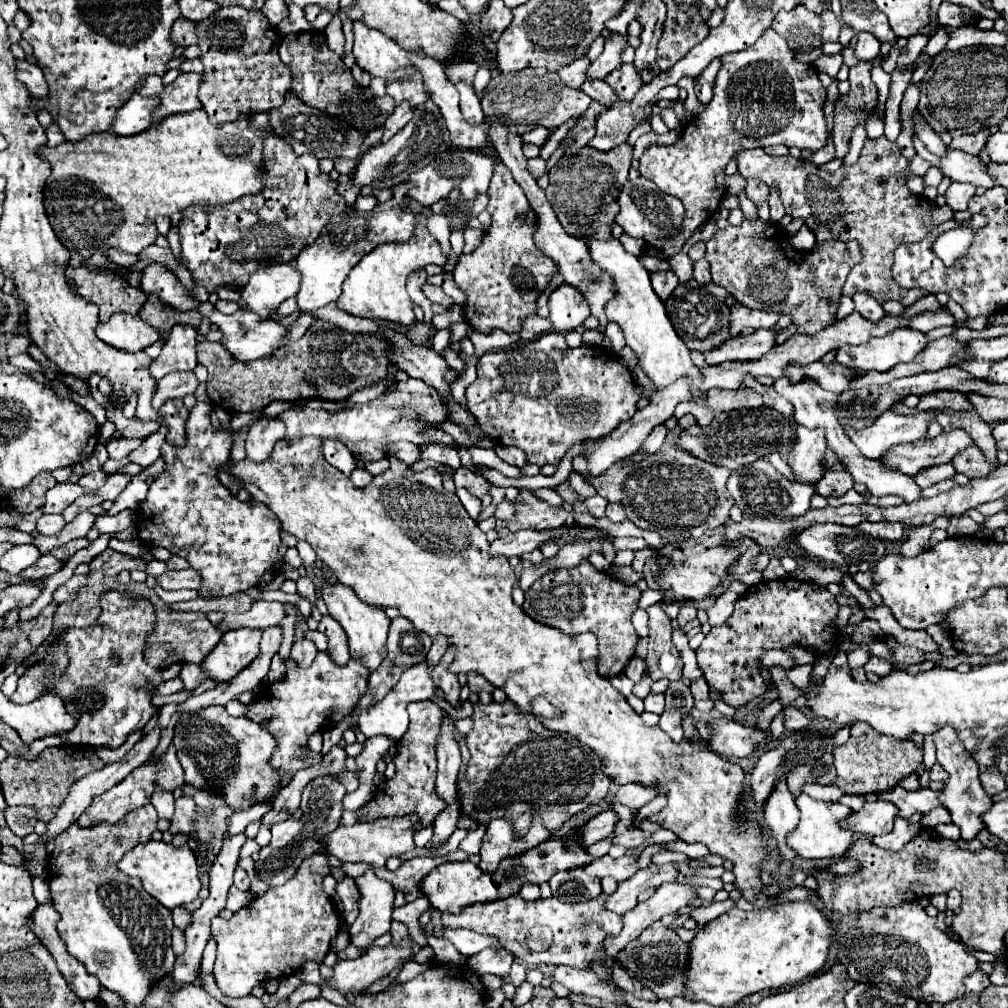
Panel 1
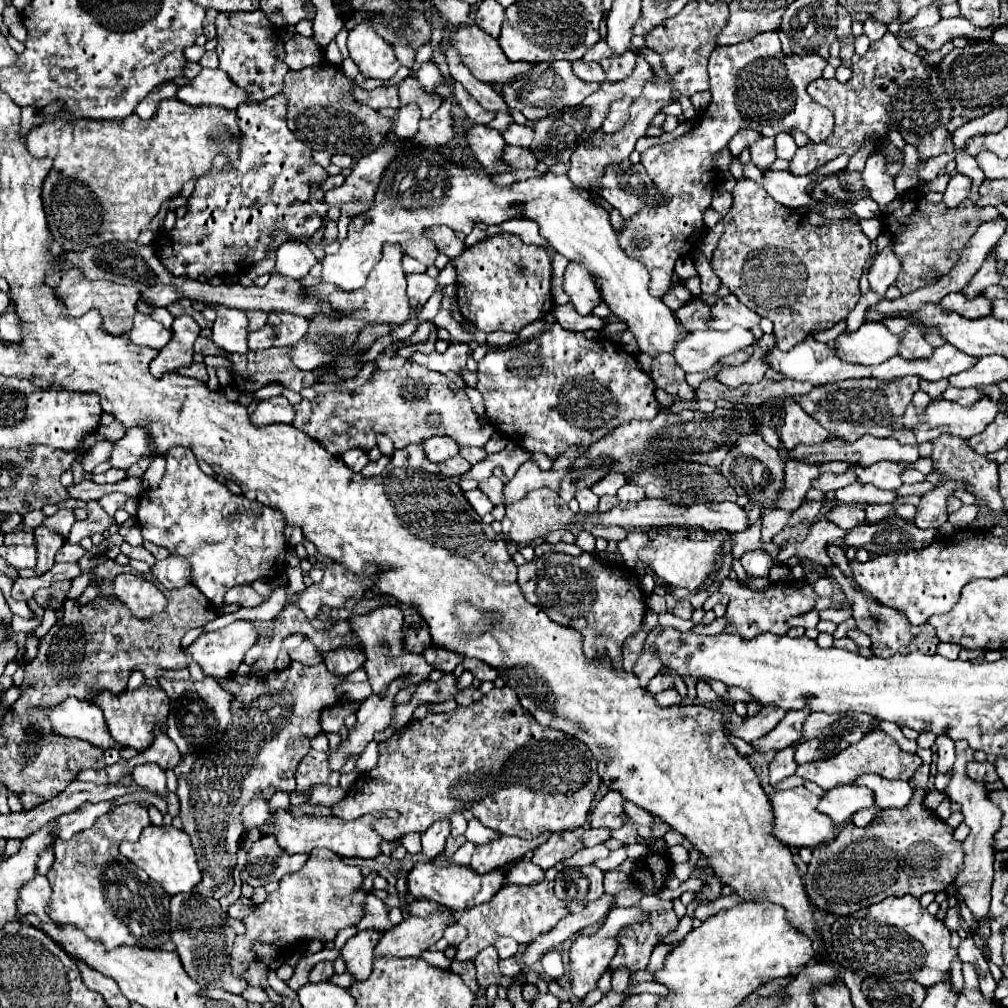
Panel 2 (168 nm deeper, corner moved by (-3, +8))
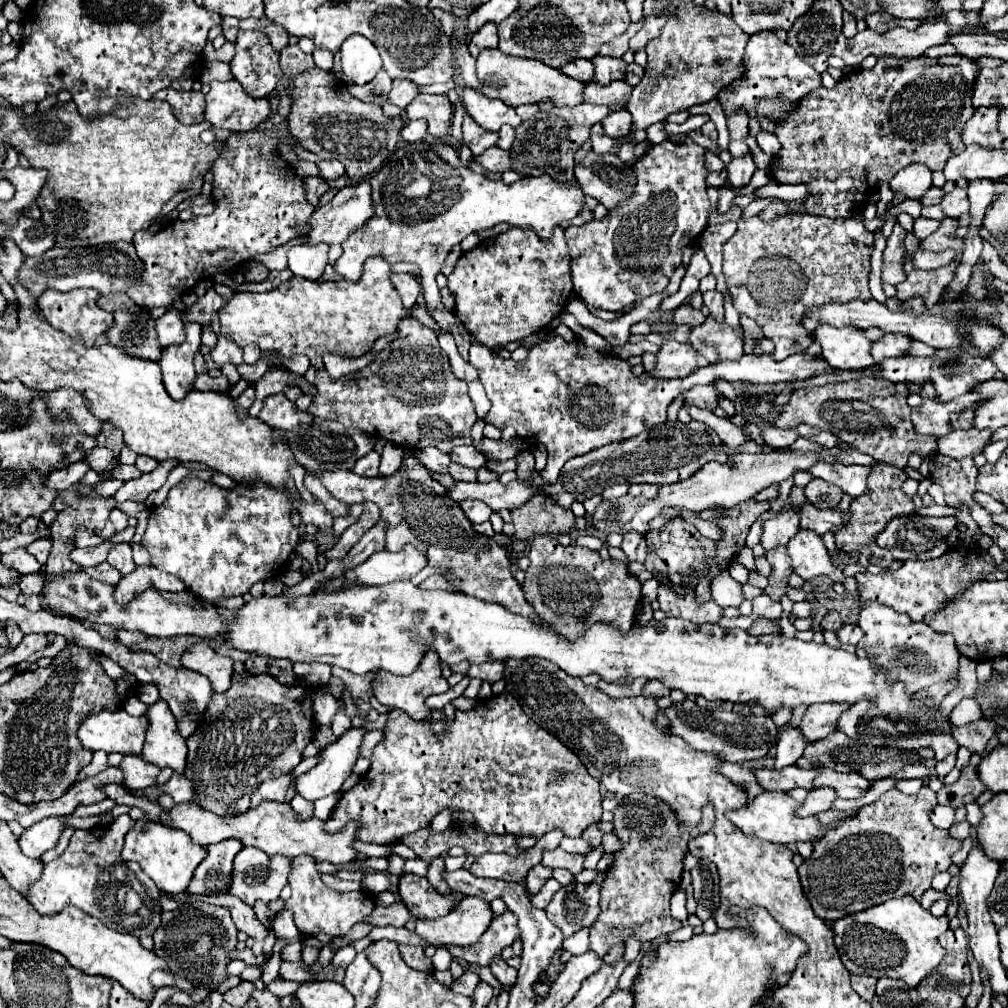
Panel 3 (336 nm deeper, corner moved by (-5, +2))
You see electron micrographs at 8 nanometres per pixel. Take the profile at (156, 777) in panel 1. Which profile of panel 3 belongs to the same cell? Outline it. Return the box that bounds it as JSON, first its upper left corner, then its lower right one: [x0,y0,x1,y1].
[19,817,65,859]

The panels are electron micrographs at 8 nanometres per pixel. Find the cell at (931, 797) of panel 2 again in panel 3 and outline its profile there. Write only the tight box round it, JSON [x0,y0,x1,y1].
[937,767,987,809]

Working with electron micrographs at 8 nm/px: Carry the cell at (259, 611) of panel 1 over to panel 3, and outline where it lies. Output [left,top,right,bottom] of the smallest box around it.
[345,545,427,587]

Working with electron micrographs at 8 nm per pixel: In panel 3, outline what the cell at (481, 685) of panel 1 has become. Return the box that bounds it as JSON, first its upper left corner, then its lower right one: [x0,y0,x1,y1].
[467,661,505,683]

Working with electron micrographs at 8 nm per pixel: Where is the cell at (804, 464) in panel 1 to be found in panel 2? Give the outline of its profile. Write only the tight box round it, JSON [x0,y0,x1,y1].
[775,459,821,509]

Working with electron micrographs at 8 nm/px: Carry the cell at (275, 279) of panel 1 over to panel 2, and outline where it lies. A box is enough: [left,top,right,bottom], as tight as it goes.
[275,241,317,279]

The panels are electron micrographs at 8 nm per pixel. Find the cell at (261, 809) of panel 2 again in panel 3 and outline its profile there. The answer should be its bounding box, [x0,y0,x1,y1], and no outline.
[251,773,293,807]

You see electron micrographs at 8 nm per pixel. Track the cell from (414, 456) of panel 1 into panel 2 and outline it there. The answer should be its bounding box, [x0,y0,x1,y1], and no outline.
[421,437,459,463]

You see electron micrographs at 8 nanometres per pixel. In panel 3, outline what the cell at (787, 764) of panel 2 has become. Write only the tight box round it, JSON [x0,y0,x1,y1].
[775,725,807,769]

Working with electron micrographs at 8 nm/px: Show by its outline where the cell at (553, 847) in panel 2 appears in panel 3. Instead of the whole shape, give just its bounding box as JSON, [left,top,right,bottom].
[525,863,551,895]

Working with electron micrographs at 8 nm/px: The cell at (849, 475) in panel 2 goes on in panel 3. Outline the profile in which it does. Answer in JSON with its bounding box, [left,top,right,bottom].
[805,479,843,509]

